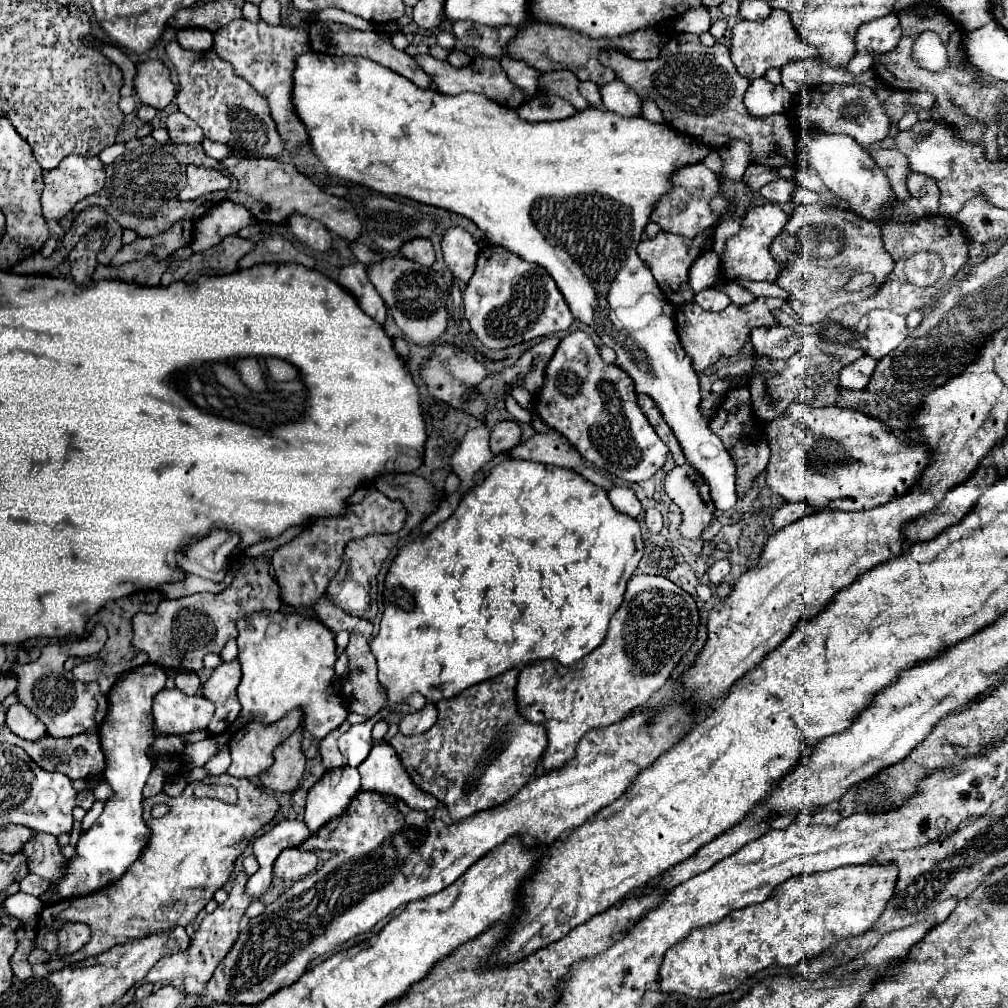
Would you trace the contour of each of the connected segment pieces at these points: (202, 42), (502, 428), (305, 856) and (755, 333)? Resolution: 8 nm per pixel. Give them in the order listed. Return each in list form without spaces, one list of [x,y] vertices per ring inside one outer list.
[[[180,30],[178,32],[178,44],[184,50],[194,50],[194,52],[204,52],[212,48],[212,34],[208,30]]]
[[[502,420],[498,422],[492,432],[490,432],[490,450],[492,450],[492,456],[500,456],[508,450],[512,450],[514,446],[520,444],[520,426],[512,420]]]
[[[300,848],[284,850],[274,862],[274,874],[282,880],[300,880],[316,870],[318,858],[314,852],[306,852]]]
[[[782,324],[756,328],[750,334],[754,350],[768,358],[790,358],[800,348],[800,338],[794,336],[794,330]]]

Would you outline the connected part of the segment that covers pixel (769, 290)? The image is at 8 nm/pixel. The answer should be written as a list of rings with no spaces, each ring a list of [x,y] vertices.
[[[740,282],[740,284],[744,284],[748,290],[752,290],[752,294],[758,294],[758,296],[778,296],[778,298],[788,302],[788,294],[780,286],[770,286],[770,282]]]

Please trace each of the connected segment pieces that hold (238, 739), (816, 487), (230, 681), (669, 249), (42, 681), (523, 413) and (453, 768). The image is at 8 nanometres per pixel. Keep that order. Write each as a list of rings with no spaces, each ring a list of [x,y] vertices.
[[[294,708],[284,718],[280,718],[278,722],[272,722],[272,724],[264,724],[264,722],[244,724],[230,740],[232,764],[228,768],[228,774],[236,776],[236,778],[252,778],[252,776],[258,776],[260,772],[268,770],[268,766],[272,764],[272,758],[274,758],[272,750],[298,728],[300,720],[302,720],[302,712],[300,712],[300,708]]]
[[[806,402],[788,406],[786,414],[764,424],[764,434],[770,446],[770,462],[766,466],[766,484],[782,496],[786,502],[806,502],[816,510],[866,510],[866,488],[910,488],[924,466],[930,462],[926,446],[916,446],[906,440],[898,440],[882,422],[868,418],[866,414],[840,406],[814,408]]]
[[[232,660],[220,664],[204,684],[204,696],[216,704],[214,718],[208,724],[208,732],[212,736],[222,734],[240,714],[240,702],[236,696],[240,678],[240,662]]]
[[[706,230],[704,234],[696,236],[694,240],[686,240],[686,238],[680,238],[676,234],[668,234],[668,232],[660,232],[656,238],[652,240],[642,240],[638,244],[638,256],[644,264],[648,264],[652,276],[656,278],[660,290],[664,292],[666,296],[666,290],[674,292],[674,296],[670,298],[668,296],[668,302],[672,302],[674,306],[682,306],[682,304],[690,304],[694,302],[694,292],[692,288],[688,286],[688,270],[692,266],[692,262],[704,252],[704,250],[710,250],[712,246],[712,238],[706,238],[706,236],[712,236],[712,230]]]
[[[96,624],[94,630],[80,640],[68,640],[68,642],[44,646],[42,656],[32,664],[24,664],[24,666],[18,666],[16,662],[12,664],[12,672],[18,678],[18,688],[16,688],[18,702],[24,702],[46,724],[48,734],[56,738],[68,738],[74,734],[94,732],[102,724],[108,712],[108,700],[102,696],[96,682],[80,682],[74,678],[74,674],[66,672],[64,662],[66,658],[72,656],[98,656],[105,642],[106,630],[104,626]]]
[[[507,396],[505,401],[506,409],[511,413],[517,421],[530,424],[531,414],[526,409],[522,408],[512,396]]]
[[[512,668],[496,678],[474,684],[456,694],[454,698],[438,702],[438,720],[430,730],[414,736],[404,736],[398,732],[390,740],[412,782],[420,790],[436,796],[444,806],[448,806],[448,812],[454,818],[454,822],[468,818],[490,806],[498,806],[508,798],[512,798],[534,774],[536,762],[546,750],[548,744],[546,728],[528,722],[518,712],[516,682],[518,682],[518,668]]]

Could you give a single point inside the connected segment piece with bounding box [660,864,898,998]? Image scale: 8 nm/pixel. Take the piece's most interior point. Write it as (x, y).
(807, 915)

